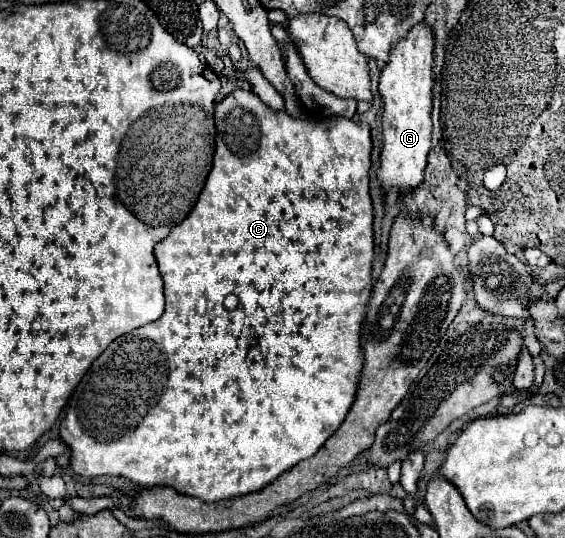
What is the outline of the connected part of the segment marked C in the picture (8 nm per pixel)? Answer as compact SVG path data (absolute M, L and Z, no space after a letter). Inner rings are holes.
M236 89L234 93L230 93L224 101L220 101L216 105L216 153L214 153L214 165L212 171L206 179L204 191L200 193L194 209L190 211L190 215L176 225L170 235L160 241L154 249L156 253L156 261L160 267L160 275L164 279L164 295L166 295L166 311L158 321L152 321L148 325L142 325L122 337L118 337L116 341L112 341L106 351L90 365L86 377L82 377L82 381L76 387L92 387L92 411L84 411L84 407L68 407L66 415L60 423L60 437L62 441L70 447L70 467L74 469L74 473L82 475L82 477L96 477L96 475L118 475L118 477L126 477L142 487L158 487L158 485L166 485L166 487L174 487L176 491L190 495L190 497L198 497L202 501L218 501L218 499L228 499L234 495L246 495L256 491L258 487L268 485L270 481L274 481L280 473L292 469L296 463L312 457L318 447L340 427L340 423L344 421L354 395L356 395L356 387L360 383L360 371L362 371L362 343L360 343L360 327L362 321L366 317L366 309L368 309L368 301L372 295L372 261L374 261L374 231L372 231L372 221L374 221L374 207L372 207L372 199L370 199L370 151L372 151L372 139L370 139L370 125L368 123L360 123L360 121L348 121L344 117L328 117L322 121L306 121L306 119L294 119L290 117L286 111L274 111L270 107L266 107L260 97L254 91L244 91L244 89ZM250 339L256 339L256 345L250 345ZM88 419L92 419L92 439L88 439Z

